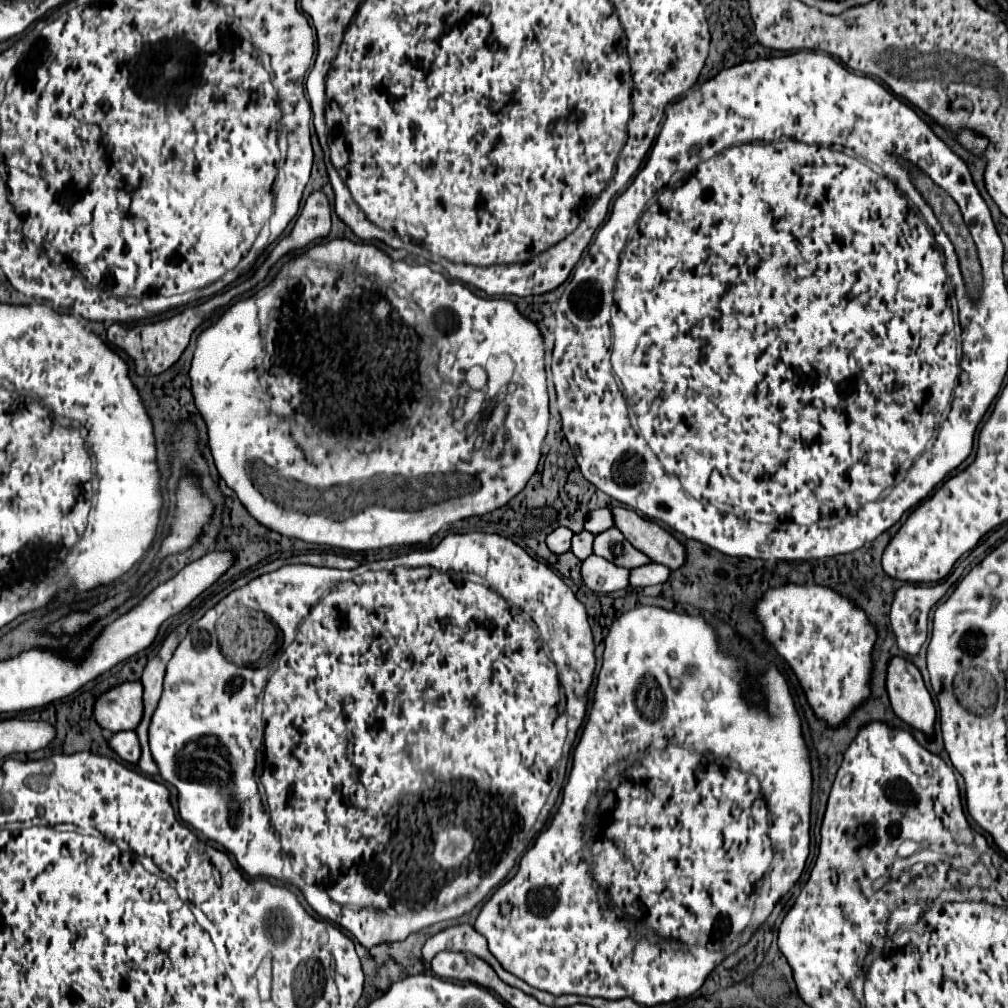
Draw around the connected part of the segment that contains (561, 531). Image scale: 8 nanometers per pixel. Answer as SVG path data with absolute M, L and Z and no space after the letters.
M557 527L553 533L547 535L547 547L561 555L561 553L567 553L571 549L571 537L573 537L573 531L567 529L567 527Z

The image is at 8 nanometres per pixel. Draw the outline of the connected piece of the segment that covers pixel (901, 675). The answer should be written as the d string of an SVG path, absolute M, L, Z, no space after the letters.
M893 657L887 665L885 687L895 715L925 735L931 735L935 705L923 683L921 671L905 657Z

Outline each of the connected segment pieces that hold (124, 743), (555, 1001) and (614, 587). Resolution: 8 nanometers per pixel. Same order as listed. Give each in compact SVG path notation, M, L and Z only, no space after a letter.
M135 731L115 733L109 739L109 745L127 763L137 763L137 759L141 757L141 745L139 745L139 739L137 739Z
M463 923L463 925L453 925L453 927L447 927L443 931L439 931L437 935L429 937L427 943L423 945L423 959L425 961L431 961L437 953L441 951L465 951L465 953L473 953L477 957L481 957L483 961L487 961L495 973L511 987L517 987L521 989L523 993L527 995L533 995L537 1001L541 1001L543 1005L553 1005L553 1007L565 1007L565 995L563 997L555 997L555 995L549 995L545 991L537 991L533 987L529 987L527 983L521 983L521 979L517 979L515 975L509 975L499 963L497 959L493 959L493 955L489 955L489 949L487 949L487 943L485 943L485 937L481 937L471 925Z
M591 555L581 565L585 585L595 593L611 593L629 585L629 569L621 569L607 559Z

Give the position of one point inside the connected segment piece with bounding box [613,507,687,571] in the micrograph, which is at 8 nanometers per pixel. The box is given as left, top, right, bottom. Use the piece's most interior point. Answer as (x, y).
(660, 546)

